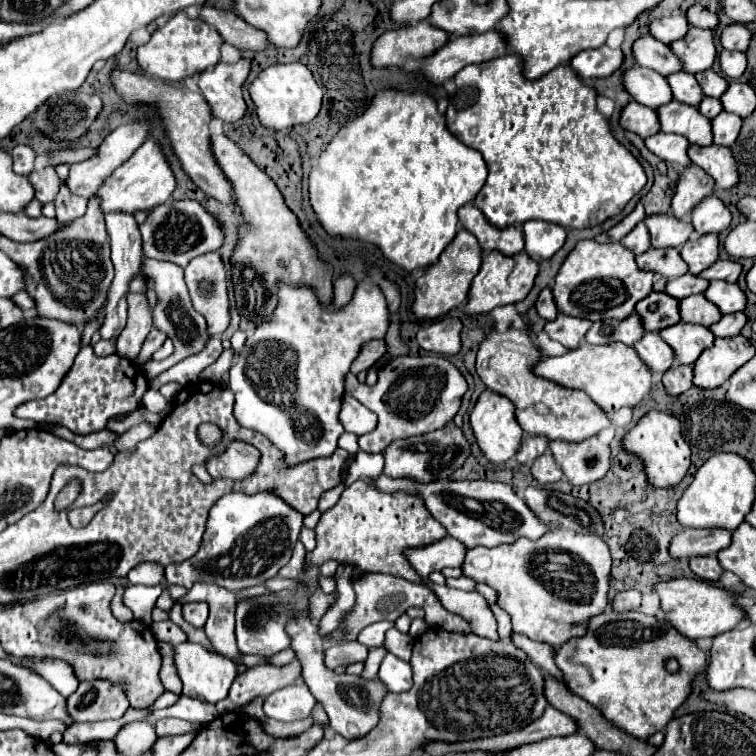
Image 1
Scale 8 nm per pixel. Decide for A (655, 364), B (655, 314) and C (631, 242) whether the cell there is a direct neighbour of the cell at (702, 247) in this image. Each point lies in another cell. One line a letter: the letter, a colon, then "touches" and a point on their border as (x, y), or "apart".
A: apart
B: apart
C: apart

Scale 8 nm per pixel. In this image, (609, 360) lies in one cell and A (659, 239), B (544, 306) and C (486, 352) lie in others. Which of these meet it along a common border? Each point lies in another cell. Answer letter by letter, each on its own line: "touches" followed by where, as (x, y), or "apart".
A: apart
B: apart
C: touches (567, 387)

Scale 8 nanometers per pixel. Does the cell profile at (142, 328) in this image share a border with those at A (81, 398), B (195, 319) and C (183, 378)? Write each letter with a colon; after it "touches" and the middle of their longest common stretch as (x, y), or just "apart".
A: touches (126, 357)
B: touches (152, 318)
C: apart

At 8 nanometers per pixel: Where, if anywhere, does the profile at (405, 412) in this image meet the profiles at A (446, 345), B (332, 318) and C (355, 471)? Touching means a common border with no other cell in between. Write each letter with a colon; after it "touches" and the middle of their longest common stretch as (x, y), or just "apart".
A: touches (436, 354)
B: touches (343, 383)
C: touches (370, 452)

